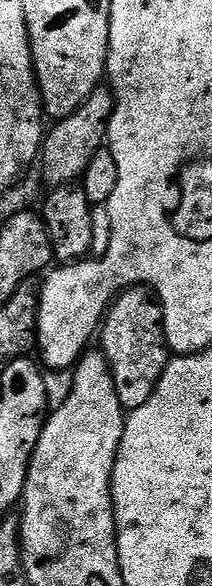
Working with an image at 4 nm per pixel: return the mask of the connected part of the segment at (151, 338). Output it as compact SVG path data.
M138 286L129 287L122 292L111 304L101 324L101 339L102 335L101 350L111 367L117 397L121 401L124 412L130 413L141 409L141 405L145 405L145 401L153 397L153 389L157 389L163 370L167 368L169 362L169 335L163 330L163 305L156 299L154 291Z

